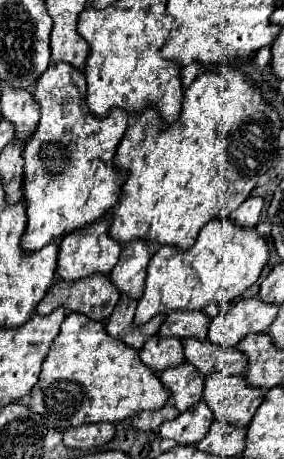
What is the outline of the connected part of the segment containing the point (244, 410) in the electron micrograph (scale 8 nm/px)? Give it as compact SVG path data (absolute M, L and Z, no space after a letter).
M205 376L203 400L213 416L229 426L247 426L263 402L261 388L249 388L243 376Z

